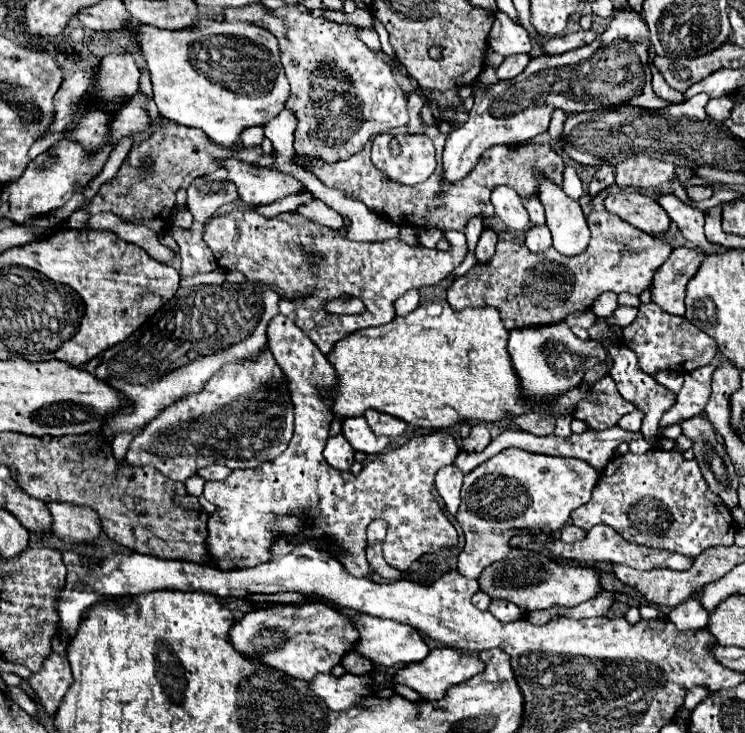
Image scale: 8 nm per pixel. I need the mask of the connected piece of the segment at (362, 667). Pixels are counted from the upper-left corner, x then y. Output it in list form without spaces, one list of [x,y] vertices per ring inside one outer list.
[[[351,650],[351,652],[347,652],[347,654],[341,658],[341,666],[345,668],[345,672],[361,676],[361,674],[367,674],[367,672],[373,668],[373,662],[367,660],[365,656],[361,656],[361,654],[357,654],[357,652]]]

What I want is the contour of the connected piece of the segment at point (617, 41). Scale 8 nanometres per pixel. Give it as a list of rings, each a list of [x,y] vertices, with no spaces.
[[[617,12],[609,28],[597,38],[601,48],[593,52],[589,62],[589,52],[579,54],[573,50],[559,56],[541,54],[531,58],[527,68],[511,80],[501,80],[491,88],[489,106],[485,112],[477,114],[473,108],[469,120],[455,128],[445,142],[443,152],[443,178],[447,184],[463,180],[479,162],[487,148],[515,142],[521,144],[543,134],[549,126],[551,112],[561,108],[563,112],[587,112],[603,110],[611,106],[641,106],[641,108],[665,108],[669,102],[655,96],[651,88],[651,72],[647,64],[649,32],[647,24],[635,12]]]

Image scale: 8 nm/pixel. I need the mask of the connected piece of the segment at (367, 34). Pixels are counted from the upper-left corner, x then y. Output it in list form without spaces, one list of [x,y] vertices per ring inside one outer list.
[[[368,29],[358,30],[359,38],[363,38],[363,42],[373,50],[373,52],[381,52],[381,44],[379,44],[379,38],[377,38],[377,32]]]

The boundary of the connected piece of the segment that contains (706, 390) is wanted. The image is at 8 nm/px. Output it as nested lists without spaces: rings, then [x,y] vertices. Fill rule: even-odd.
[[[707,364],[703,368],[697,368],[695,372],[685,374],[683,388],[677,394],[675,404],[661,418],[659,428],[665,426],[665,424],[675,424],[681,418],[691,418],[691,416],[703,412],[703,408],[709,400],[709,394],[711,394],[711,374],[713,374],[713,370],[715,370],[715,366]]]

